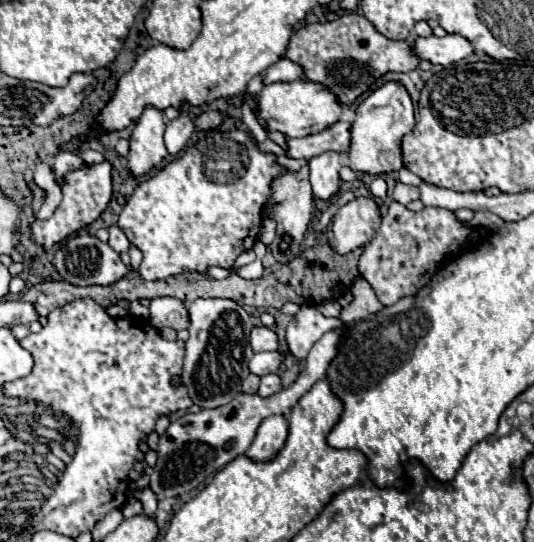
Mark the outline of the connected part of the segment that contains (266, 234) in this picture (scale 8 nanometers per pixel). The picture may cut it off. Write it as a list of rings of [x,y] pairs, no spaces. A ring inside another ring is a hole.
[[[267,218],[262,223],[258,238],[266,246],[269,246],[276,236],[276,222],[273,219]]]

